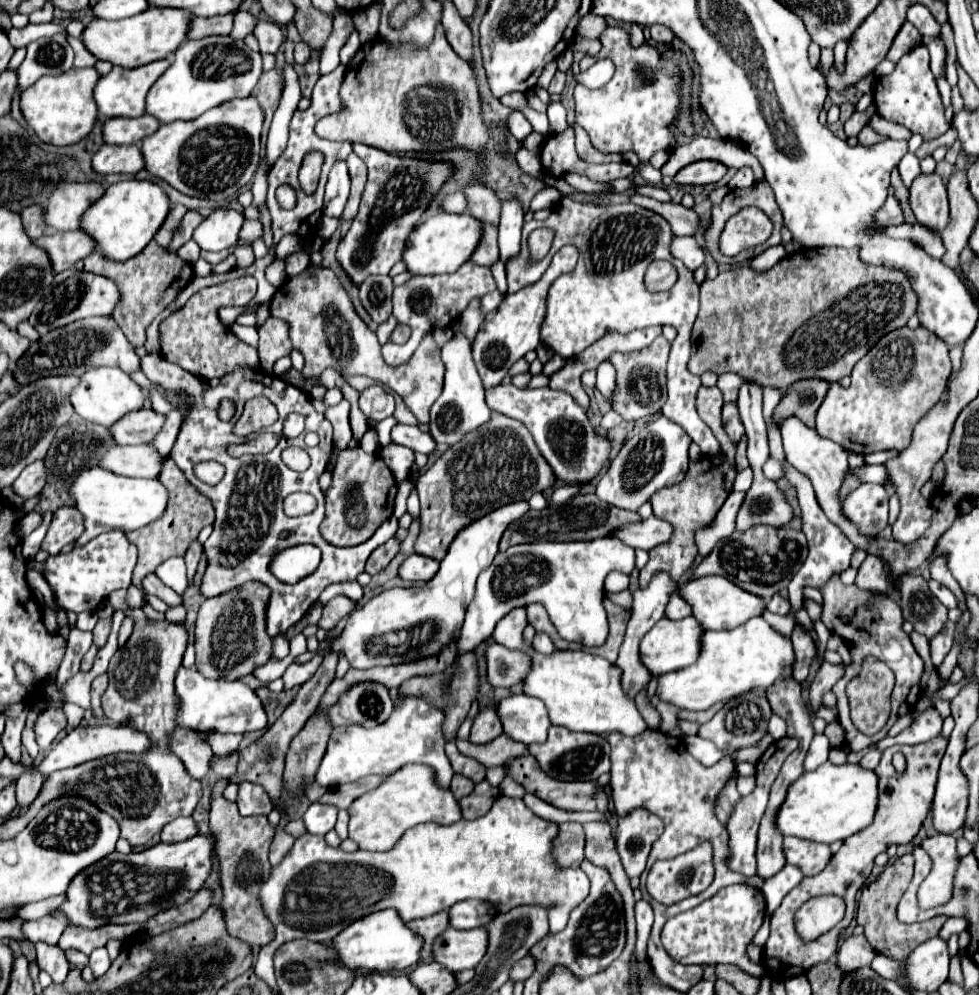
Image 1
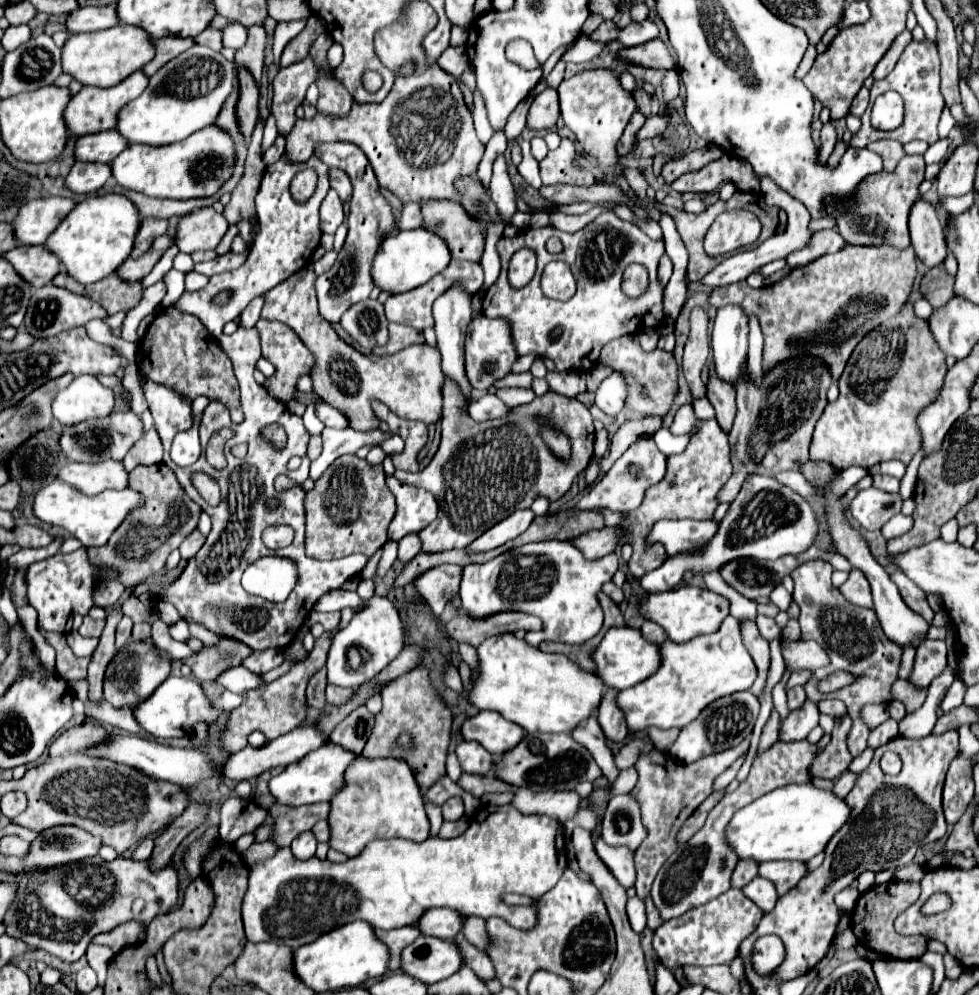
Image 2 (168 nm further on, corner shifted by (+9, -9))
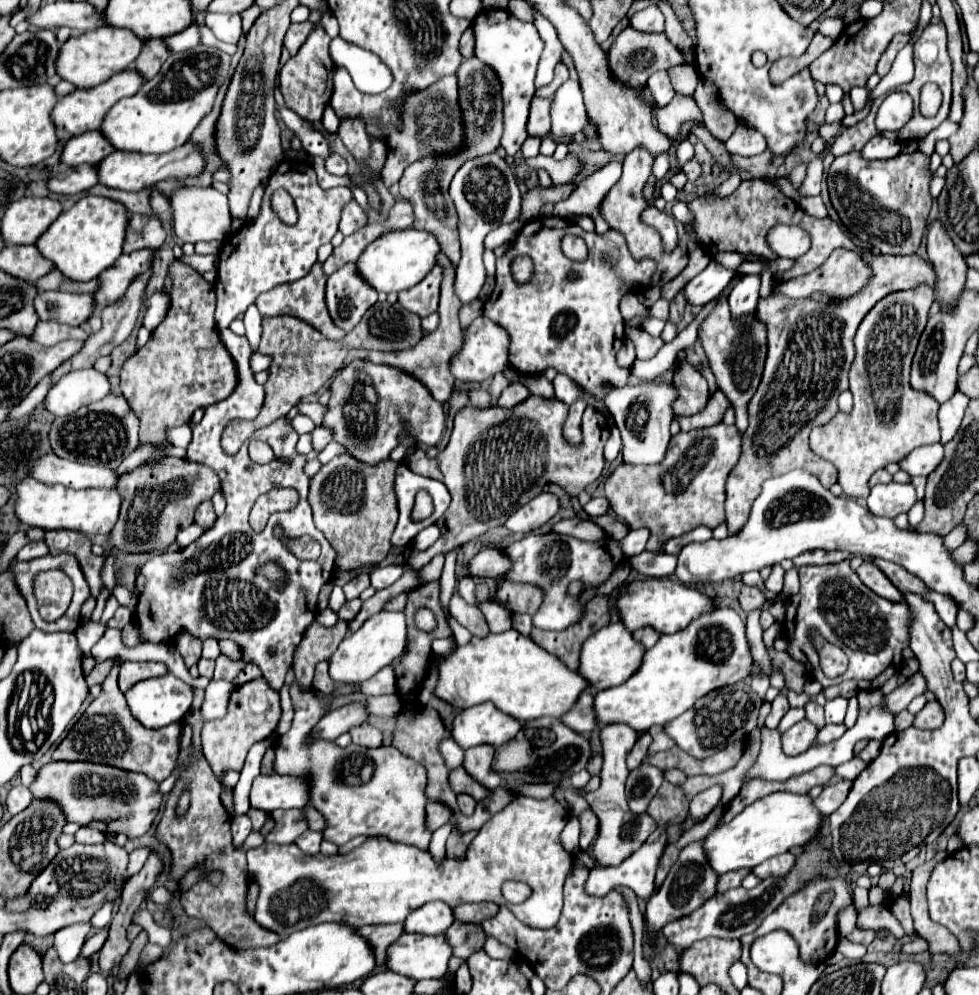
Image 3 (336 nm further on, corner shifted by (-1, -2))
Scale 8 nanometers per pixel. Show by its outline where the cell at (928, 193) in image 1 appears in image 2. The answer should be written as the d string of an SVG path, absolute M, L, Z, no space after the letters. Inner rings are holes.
M918 200L916 206L912 206L910 238L912 238L912 248L924 266L928 268L942 266L948 254L944 242L944 226L934 206L926 200Z

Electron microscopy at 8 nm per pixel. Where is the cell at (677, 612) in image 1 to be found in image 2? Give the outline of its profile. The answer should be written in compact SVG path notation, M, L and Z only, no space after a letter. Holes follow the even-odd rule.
M644 622L642 624L642 628L640 628L640 632L642 632L642 636L648 640L648 642L652 642L652 644L660 644L660 642L664 642L668 636L664 634L664 630L660 630L660 626L656 626L656 624L652 624L652 622Z

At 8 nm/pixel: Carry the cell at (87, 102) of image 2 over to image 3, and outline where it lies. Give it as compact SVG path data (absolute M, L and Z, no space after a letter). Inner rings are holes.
M126 69L122 71L122 75L114 75L114 79L108 79L106 83L92 87L92 89L76 89L74 93L60 97L60 101L56 103L54 111L52 111L52 121L58 129L66 129L72 135L82 135L84 131L90 129L98 129L102 125L102 119L106 117L106 113L124 97L132 97L136 95L142 85L146 83L146 79L136 71L136 69Z

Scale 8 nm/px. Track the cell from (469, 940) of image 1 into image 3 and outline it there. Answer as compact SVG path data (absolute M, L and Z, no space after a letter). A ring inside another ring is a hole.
M406 933L388 949L388 969L420 979L440 979L448 971L452 947L446 935Z

